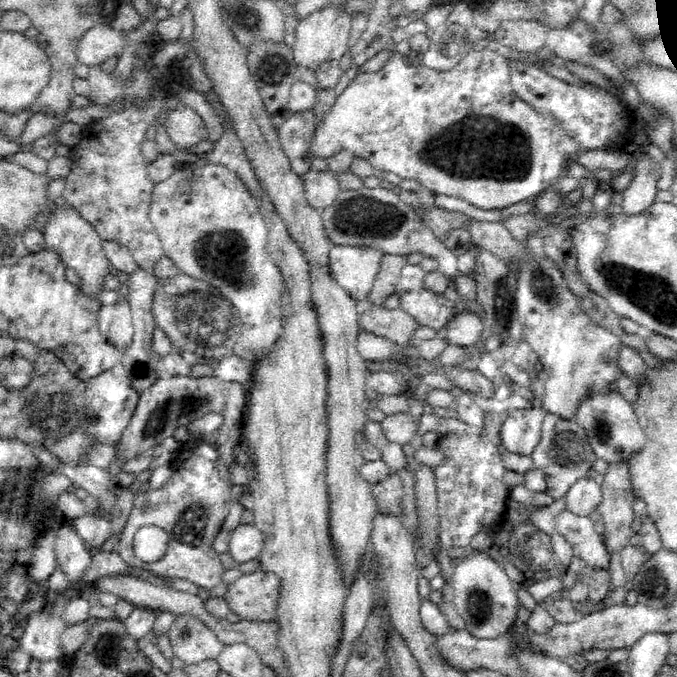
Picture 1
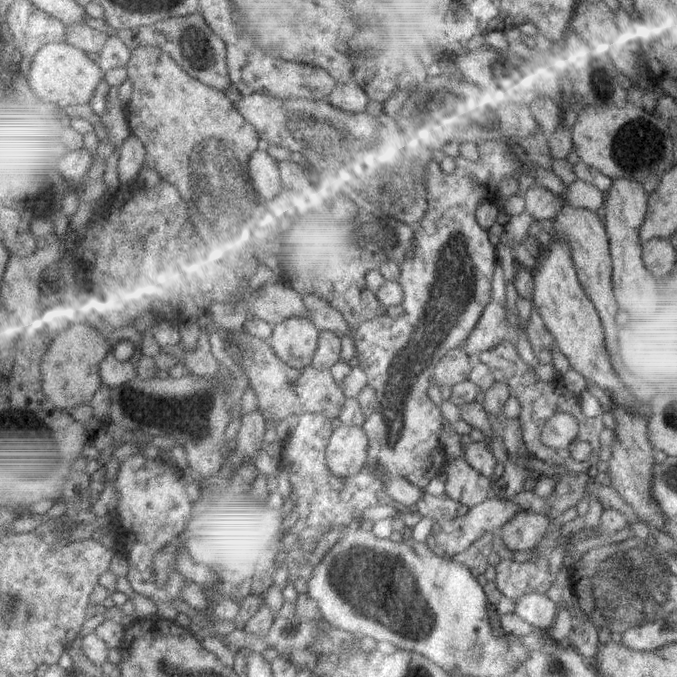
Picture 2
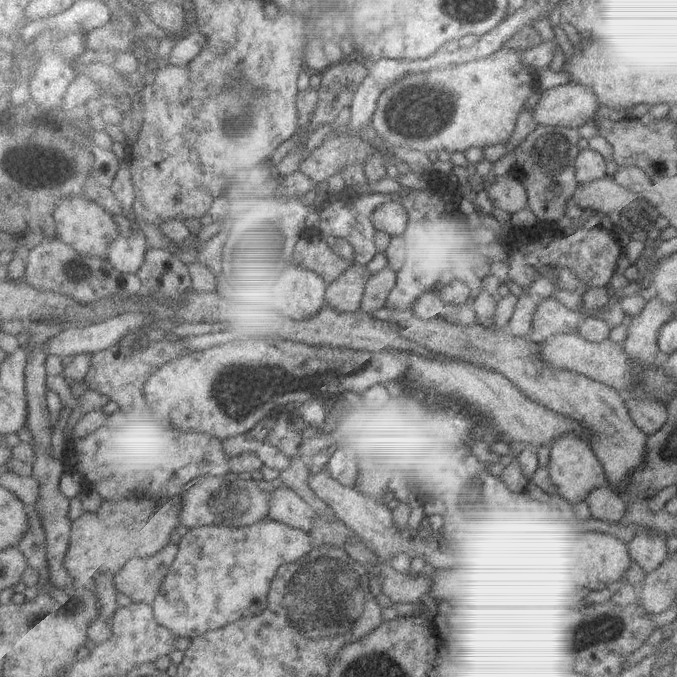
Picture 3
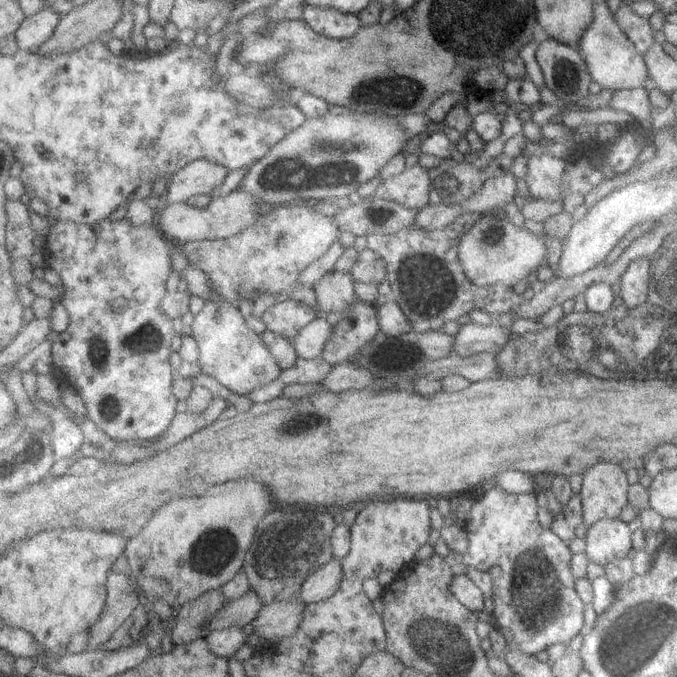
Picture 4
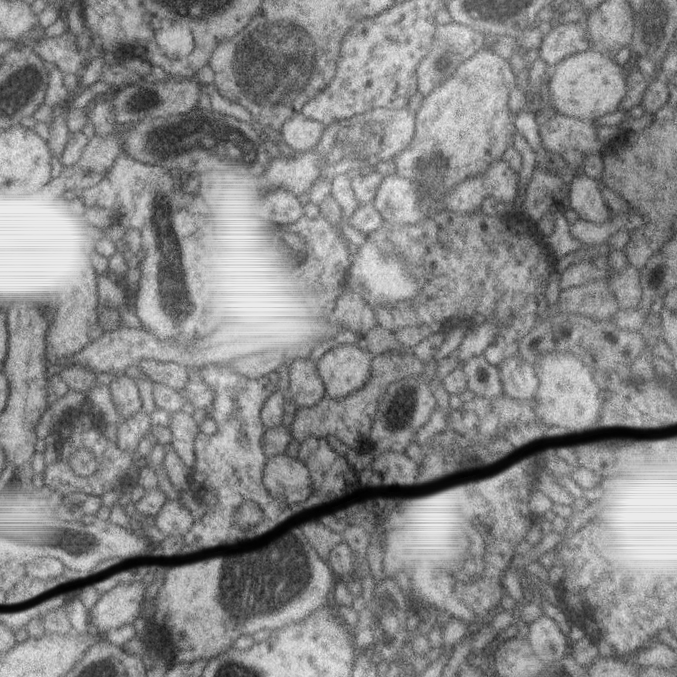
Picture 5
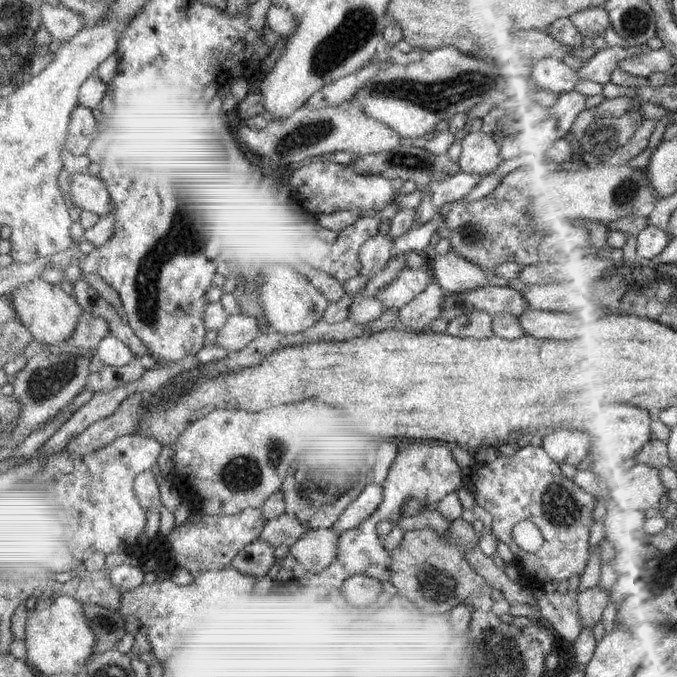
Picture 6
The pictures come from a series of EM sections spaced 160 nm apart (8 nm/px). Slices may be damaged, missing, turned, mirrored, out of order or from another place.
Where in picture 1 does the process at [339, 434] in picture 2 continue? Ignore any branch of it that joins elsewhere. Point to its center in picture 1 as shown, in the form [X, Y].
[464, 328]

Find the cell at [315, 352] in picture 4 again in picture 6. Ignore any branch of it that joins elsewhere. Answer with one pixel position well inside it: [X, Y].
[417, 239]

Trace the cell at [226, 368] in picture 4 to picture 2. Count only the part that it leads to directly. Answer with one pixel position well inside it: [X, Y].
[295, 340]

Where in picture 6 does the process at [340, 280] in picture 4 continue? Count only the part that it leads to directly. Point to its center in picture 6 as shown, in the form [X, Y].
[372, 257]

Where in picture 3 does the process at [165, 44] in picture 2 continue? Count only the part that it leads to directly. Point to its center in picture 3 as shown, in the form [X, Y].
[140, 578]

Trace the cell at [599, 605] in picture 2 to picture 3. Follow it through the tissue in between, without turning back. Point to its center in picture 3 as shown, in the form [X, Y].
[653, 147]

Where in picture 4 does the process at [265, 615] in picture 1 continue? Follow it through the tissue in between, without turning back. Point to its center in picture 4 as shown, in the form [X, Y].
[602, 492]

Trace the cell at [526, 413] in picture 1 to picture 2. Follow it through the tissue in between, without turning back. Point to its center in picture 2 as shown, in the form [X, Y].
[465, 485]

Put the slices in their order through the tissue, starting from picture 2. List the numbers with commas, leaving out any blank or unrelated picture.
2, 5, 3, 1, 6, 4

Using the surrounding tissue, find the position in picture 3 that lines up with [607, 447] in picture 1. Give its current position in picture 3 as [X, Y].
[558, 121]

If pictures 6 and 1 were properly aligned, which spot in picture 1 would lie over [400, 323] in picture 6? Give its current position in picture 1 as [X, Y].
[348, 363]

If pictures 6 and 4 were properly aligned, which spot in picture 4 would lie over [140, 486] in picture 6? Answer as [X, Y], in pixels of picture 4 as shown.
[115, 566]

